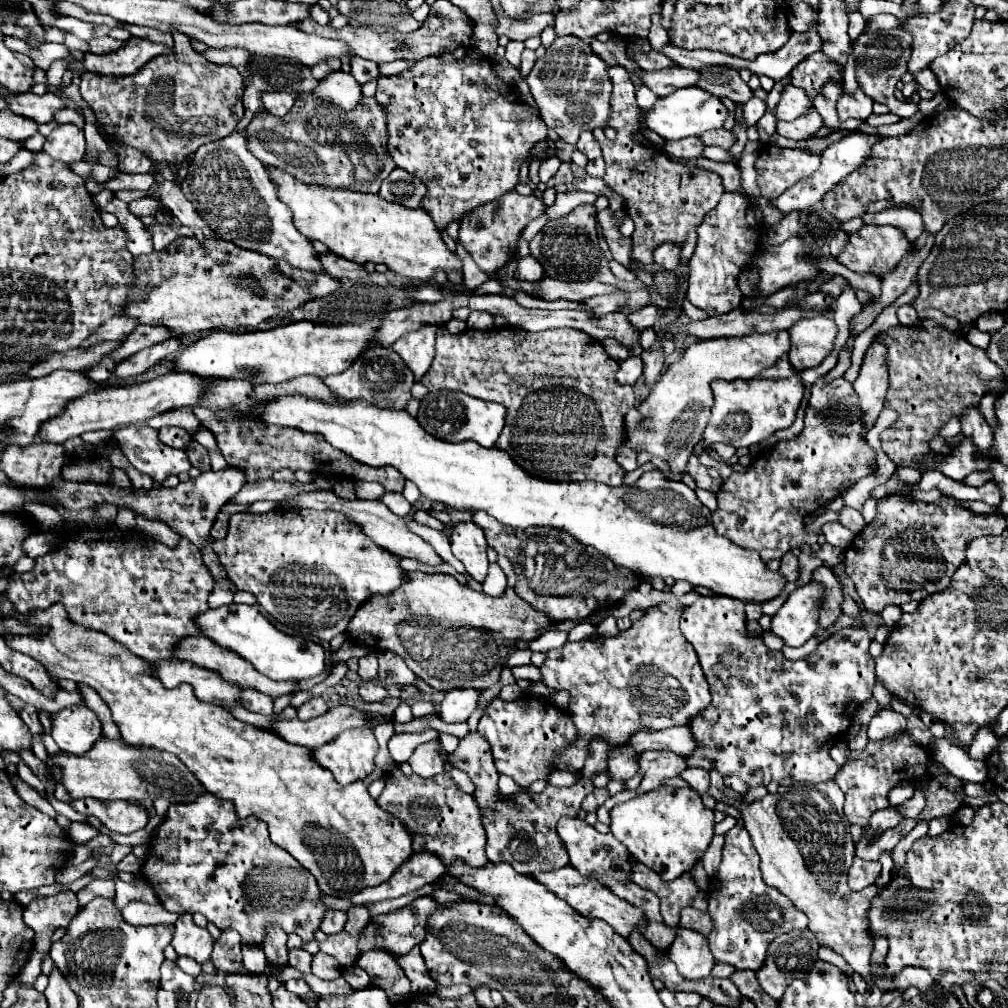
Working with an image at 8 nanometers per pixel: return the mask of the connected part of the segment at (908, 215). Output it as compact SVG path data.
M882 210L880 214L864 214L866 224L888 224L904 232L908 242L914 242L924 232L924 222L916 210Z

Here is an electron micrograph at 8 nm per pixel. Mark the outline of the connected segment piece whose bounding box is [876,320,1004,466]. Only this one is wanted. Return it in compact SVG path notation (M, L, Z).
M920 320L918 326L900 326L900 324L898 324L898 326L894 326L892 330L882 332L882 334L876 336L876 338L880 338L880 342L884 342L884 346L888 346L888 374L890 374L890 388L888 388L888 396L886 396L886 406L892 408L892 410L898 414L898 420L896 420L888 430L884 430L884 432L880 434L880 440L882 440L882 442L894 442L894 444L882 444L882 450L884 450L884 452L888 454L888 458L890 458L892 462L896 462L898 466L910 466L910 464L920 462L920 458L926 456L928 450L930 450L928 440L934 438L934 436L938 434L938 428L940 428L940 426L944 426L952 416L958 418L958 416L962 414L964 408L968 408L968 406L978 406L980 398L984 396L984 390L990 392L990 390L1000 390L1000 388L1004 386L1002 372L1000 372L1000 368L986 356L986 350L980 350L980 348L972 346L972 344L964 338L964 334L960 334L960 332L950 332L950 330L946 330L944 326L936 324L934 320Z

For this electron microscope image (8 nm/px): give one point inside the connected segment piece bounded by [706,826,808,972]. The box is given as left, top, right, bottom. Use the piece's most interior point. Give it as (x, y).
(747, 914)

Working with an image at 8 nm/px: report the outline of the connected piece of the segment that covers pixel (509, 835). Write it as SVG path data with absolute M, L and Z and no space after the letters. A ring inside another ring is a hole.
M592 740L590 744L590 758L584 766L584 778L576 782L570 788L558 788L558 786L546 786L544 792L532 794L532 792L520 792L510 794L520 802L520 810L512 810L504 802L504 794L500 794L500 806L496 810L480 810L484 830L486 830L486 856L490 862L508 862L516 866L522 874L534 874L534 872L548 872L568 866L568 852L564 850L564 844L560 842L556 831L558 821L562 816L576 816L580 810L580 802L594 790L590 776L594 772L602 772L608 768L608 744L604 740Z

